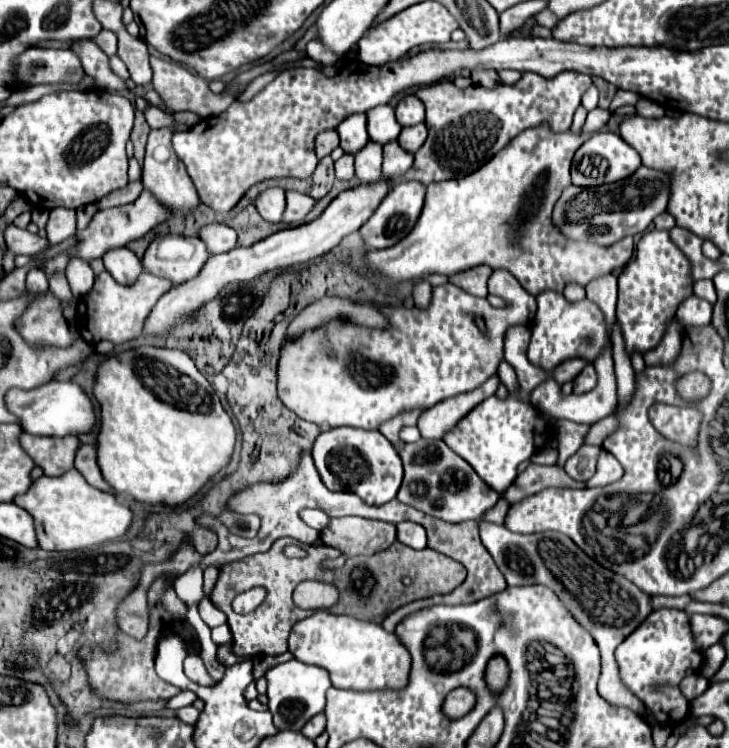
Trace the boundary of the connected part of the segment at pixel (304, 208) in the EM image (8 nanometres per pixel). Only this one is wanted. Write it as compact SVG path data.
M288 191L286 193L286 211L284 211L282 221L290 223L290 225L300 225L304 221L304 217L310 211L314 211L314 205L316 205L316 201L310 195Z

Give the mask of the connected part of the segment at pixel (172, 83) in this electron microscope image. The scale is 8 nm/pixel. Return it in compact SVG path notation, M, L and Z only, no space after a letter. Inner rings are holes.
M150 55L150 65L152 65L152 71L154 71L154 79L152 79L152 85L156 89L156 93L160 95L160 99L164 101L164 105L170 109L170 111L194 111L198 113L202 119L210 117L210 115L218 115L222 111L226 111L226 107L230 107L230 103L234 101L234 91L248 85L252 79L256 79L258 75L266 73L270 69L272 63L268 65L260 65L260 67L252 67L244 73L240 73L232 85L230 85L230 91L228 93L220 93L220 95L214 95L210 89L208 89L208 83L198 77L198 75L192 75L190 71L186 71L180 63L174 63L172 59L162 59L162 57L154 57Z

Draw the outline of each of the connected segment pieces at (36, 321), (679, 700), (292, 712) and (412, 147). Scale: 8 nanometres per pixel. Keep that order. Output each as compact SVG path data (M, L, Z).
M46 291L38 303L30 303L30 311L18 321L18 331L34 347L70 347L78 341L76 333L70 333L66 319L58 311L58 299Z
M652 611L646 621L634 633L630 633L626 641L618 645L616 663L622 683L626 683L626 687L640 701L644 701L644 705L654 713L656 721L676 725L686 719L690 713L689 702L678 689L678 685L690 673L690 669L691 673L698 673L702 667L702 653L696 649L690 615L686 611Z
M298 659L288 663L280 663L266 671L268 681L268 709L274 715L274 725L278 729L292 729L300 731L308 719L324 711L326 705L326 691L330 689L330 675L326 669L316 665L306 665Z
M420 123L420 125L414 125L414 127L406 127L402 129L402 133L398 135L398 143L402 149L410 151L410 153L416 153L426 141L426 125Z

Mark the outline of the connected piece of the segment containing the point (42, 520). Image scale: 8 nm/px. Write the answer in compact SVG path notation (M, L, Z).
M66 471L62 477L40 477L34 481L34 487L26 491L26 495L18 495L14 499L26 511L32 511L40 547L46 551L78 551L88 549L90 545L100 545L106 541L114 541L124 537L132 525L130 507L116 501L114 493L98 491L88 485L88 481L78 475L78 471Z

